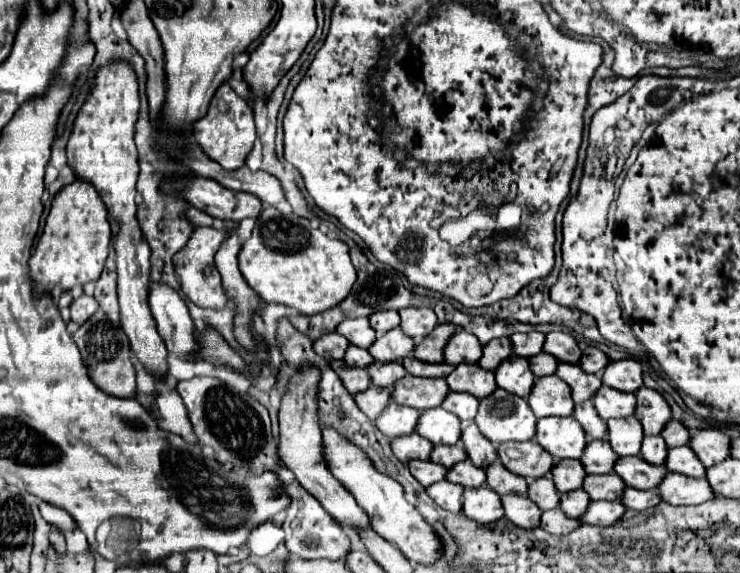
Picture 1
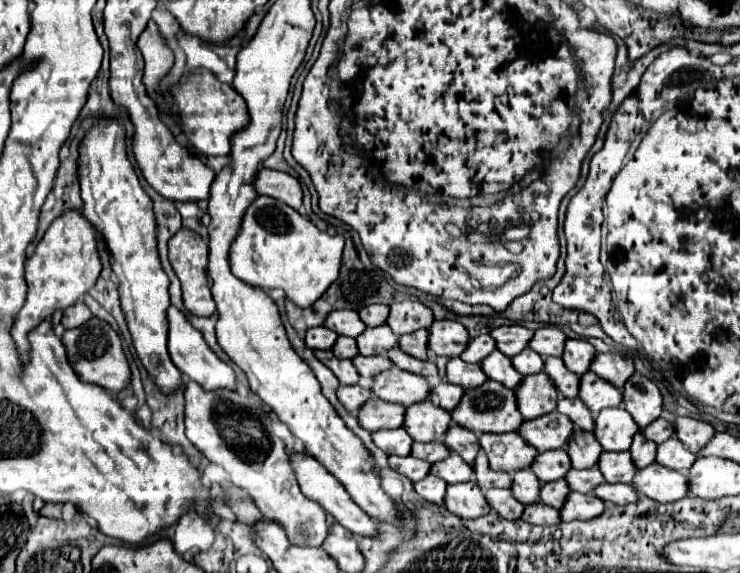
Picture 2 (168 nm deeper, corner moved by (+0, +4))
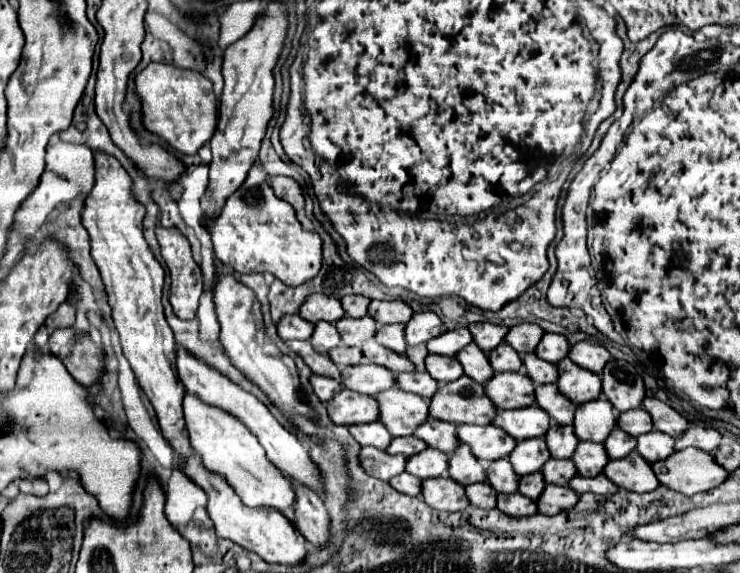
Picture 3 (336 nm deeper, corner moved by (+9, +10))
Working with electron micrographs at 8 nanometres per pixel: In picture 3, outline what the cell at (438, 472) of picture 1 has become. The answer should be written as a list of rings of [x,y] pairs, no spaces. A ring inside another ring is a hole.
[[[367,446],[361,450],[359,454],[361,466],[369,476],[375,476],[379,480],[391,480],[393,476],[399,476],[401,472],[405,472],[405,464],[407,458],[397,454],[391,456],[385,450],[377,450],[373,446]]]

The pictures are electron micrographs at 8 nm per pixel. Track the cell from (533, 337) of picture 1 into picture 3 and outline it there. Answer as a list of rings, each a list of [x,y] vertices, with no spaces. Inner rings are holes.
[[[489,322],[469,324],[469,330],[471,330],[473,338],[475,338],[475,344],[485,352],[491,352],[493,348],[497,348],[505,340],[505,336],[509,332],[507,326],[497,326],[497,324],[489,324]]]

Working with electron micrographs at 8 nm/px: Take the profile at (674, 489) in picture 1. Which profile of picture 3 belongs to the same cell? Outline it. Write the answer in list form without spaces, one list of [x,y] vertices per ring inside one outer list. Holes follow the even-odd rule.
[[[631,452],[621,460],[611,460],[605,466],[603,474],[619,488],[631,492],[653,492],[661,486],[651,464],[645,458],[641,458],[639,452]]]

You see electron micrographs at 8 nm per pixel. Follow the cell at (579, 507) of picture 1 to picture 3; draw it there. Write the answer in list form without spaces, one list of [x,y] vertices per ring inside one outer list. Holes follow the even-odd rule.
[[[535,472],[531,476],[523,476],[519,480],[519,492],[533,498],[533,500],[537,500],[541,496],[543,488],[545,488],[545,478],[541,476],[541,472]]]

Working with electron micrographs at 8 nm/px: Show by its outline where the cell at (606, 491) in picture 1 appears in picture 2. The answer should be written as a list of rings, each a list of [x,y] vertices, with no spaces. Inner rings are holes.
[[[594,466],[594,468],[588,468],[588,470],[568,470],[568,474],[564,476],[564,480],[568,482],[570,490],[576,490],[576,492],[590,492],[594,490],[594,486],[602,484],[604,478],[600,474],[600,470]]]

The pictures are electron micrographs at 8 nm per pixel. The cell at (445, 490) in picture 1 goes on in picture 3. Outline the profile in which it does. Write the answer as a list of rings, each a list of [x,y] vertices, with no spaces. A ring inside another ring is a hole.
[[[409,472],[395,476],[393,480],[389,480],[389,484],[407,496],[419,496],[421,494],[421,480],[417,480],[417,476],[409,476]]]

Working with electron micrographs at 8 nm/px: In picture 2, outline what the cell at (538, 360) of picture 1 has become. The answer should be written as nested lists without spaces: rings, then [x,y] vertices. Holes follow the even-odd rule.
[[[530,348],[522,350],[518,356],[512,356],[512,366],[514,366],[522,376],[542,372],[542,362],[544,362],[544,360],[542,360],[538,354],[534,354]]]

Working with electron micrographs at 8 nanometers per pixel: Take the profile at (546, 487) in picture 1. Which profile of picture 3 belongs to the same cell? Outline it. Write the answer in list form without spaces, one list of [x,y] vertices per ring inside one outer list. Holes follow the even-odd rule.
[[[509,458],[489,462],[489,464],[485,464],[485,470],[487,470],[489,484],[497,492],[505,492],[505,494],[519,492],[519,488],[517,488],[519,476],[517,476],[517,472],[513,472],[513,466],[509,464]]]

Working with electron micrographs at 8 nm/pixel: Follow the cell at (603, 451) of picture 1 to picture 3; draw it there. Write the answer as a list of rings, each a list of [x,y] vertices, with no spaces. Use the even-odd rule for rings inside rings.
[[[553,424],[545,434],[547,448],[553,458],[571,458],[577,448],[577,436],[573,436],[573,426]]]

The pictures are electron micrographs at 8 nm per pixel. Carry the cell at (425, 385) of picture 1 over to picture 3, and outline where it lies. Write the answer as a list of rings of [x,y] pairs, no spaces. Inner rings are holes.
[[[357,364],[343,368],[341,382],[345,388],[355,390],[359,394],[375,396],[377,392],[389,390],[395,386],[395,376],[387,368],[381,368],[377,364]]]

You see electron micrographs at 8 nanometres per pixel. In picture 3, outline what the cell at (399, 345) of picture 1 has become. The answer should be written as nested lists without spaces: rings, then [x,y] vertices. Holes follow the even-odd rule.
[[[345,316],[343,320],[335,322],[335,328],[339,330],[345,346],[361,346],[365,340],[373,338],[377,332],[377,324],[371,316],[363,316],[357,320]]]

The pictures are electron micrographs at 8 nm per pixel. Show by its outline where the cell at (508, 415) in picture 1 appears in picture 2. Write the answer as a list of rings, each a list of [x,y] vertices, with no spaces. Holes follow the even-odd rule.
[[[486,380],[482,386],[474,390],[466,390],[466,394],[462,396],[462,402],[450,412],[450,416],[458,426],[464,426],[474,434],[516,432],[518,426],[522,424],[522,416],[514,406],[514,392],[506,390],[504,386],[500,386],[500,382],[494,382],[494,380]]]

